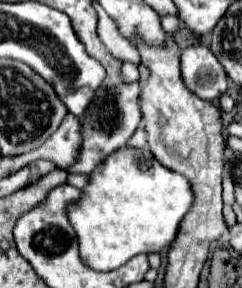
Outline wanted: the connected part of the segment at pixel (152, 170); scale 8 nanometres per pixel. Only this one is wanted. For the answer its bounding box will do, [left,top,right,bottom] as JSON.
[67,147,191,271]

